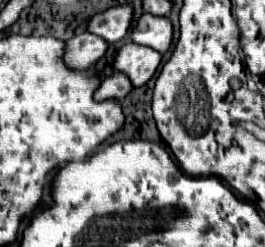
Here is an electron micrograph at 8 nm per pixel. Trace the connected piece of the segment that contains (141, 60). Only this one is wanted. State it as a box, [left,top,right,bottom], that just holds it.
[114,43,162,87]

